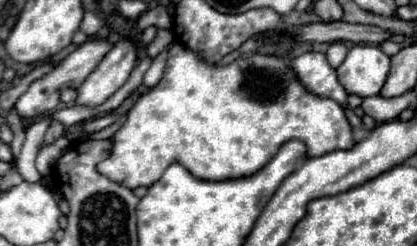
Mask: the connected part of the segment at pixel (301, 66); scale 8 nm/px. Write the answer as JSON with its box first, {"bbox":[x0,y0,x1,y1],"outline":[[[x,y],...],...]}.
{"bbox":[290,52,364,130],"outline":[[[306,52],[302,56],[296,56],[296,58],[290,60],[290,68],[298,76],[298,80],[302,80],[302,86],[308,92],[314,92],[314,96],[336,100],[340,106],[344,106],[344,112],[346,112],[348,122],[352,124],[352,128],[364,130],[362,120],[350,108],[346,108],[348,94],[340,86],[338,78],[336,78],[336,70],[328,64],[324,54]]]}

